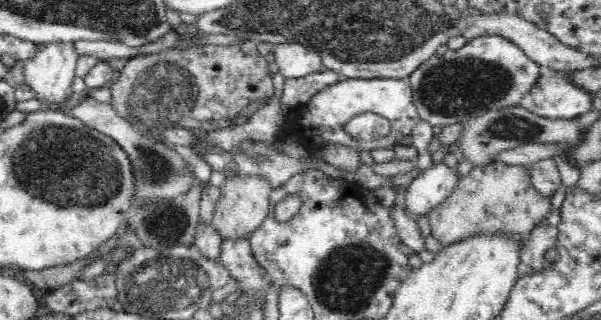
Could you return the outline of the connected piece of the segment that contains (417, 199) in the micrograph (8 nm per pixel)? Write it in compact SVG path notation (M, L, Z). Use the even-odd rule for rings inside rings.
M444 162L433 164L426 170L421 171L407 187L403 208L407 209L407 213L411 212L413 219L417 215L428 215L431 210L434 210L435 207L443 203L451 195L459 180L459 170L448 167Z

